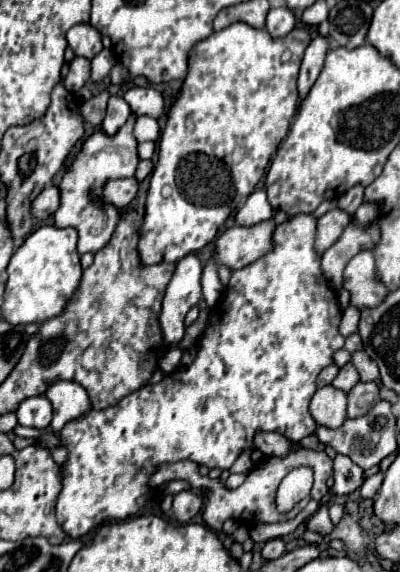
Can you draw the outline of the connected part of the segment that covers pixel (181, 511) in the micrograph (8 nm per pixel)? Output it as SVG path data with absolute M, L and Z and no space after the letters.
M182 490L174 496L172 510L174 510L176 520L182 522L182 524L188 522L190 518L194 518L200 508L202 508L202 498L192 490Z

